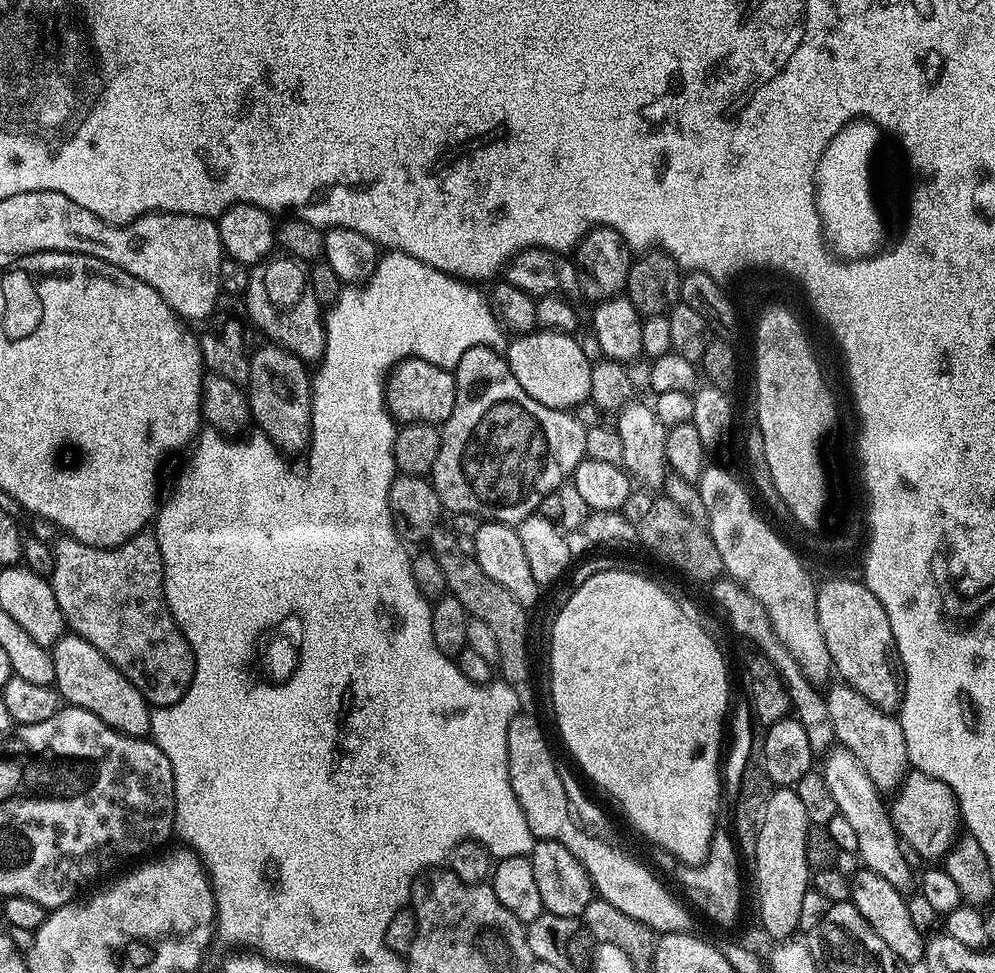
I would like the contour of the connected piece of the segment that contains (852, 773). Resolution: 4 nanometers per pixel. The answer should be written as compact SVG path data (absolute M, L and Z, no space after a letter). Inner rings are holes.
M836 746L823 757L824 768L822 775L826 786L830 786L830 794L834 797L836 810L839 816L846 818L850 826L854 826L854 834L858 834L859 863L874 874L882 874L890 886L901 890L913 887L914 874L910 866L906 866L902 854L898 851L901 839L892 827L892 819L886 809L886 802L880 798L881 789L870 782L870 774L862 770L862 762L850 754L850 750ZM825 759L825 760L824 760Z

